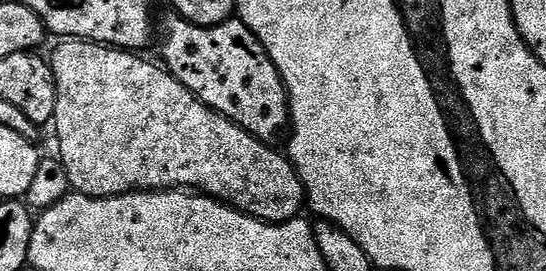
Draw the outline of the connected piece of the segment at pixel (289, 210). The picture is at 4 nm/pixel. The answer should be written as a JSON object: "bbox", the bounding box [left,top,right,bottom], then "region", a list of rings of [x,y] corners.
{"bbox":[51,39,307,223],"region":[[[84,39],[58,43],[61,44],[51,54],[53,76],[57,82],[52,126],[57,127],[59,158],[66,167],[69,186],[74,192],[106,199],[112,195],[126,195],[128,191],[192,189],[212,195],[264,223],[285,223],[302,214],[307,203],[305,186],[288,158],[282,152],[280,155],[276,146],[257,139],[238,123],[212,111],[164,66],[156,67],[132,51]]]}

